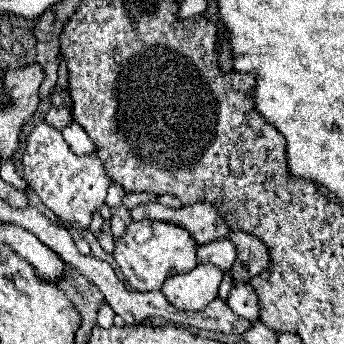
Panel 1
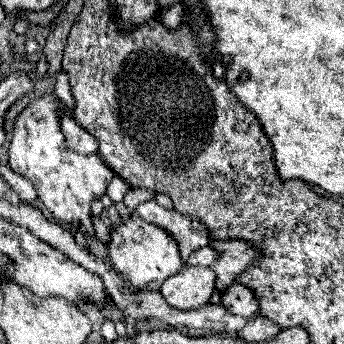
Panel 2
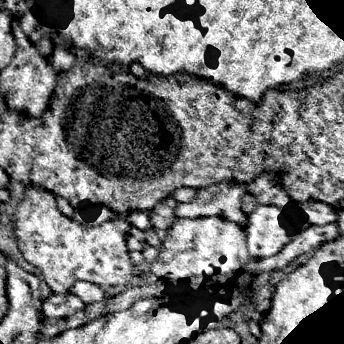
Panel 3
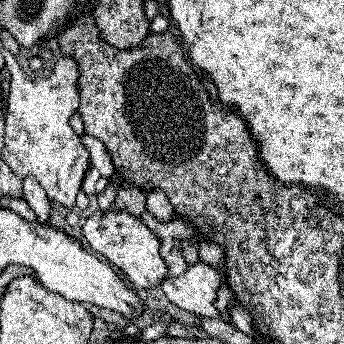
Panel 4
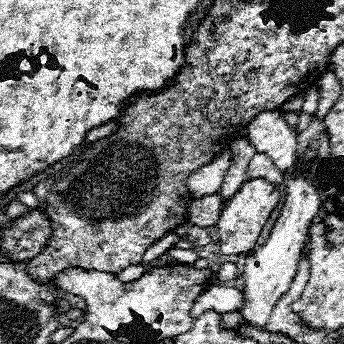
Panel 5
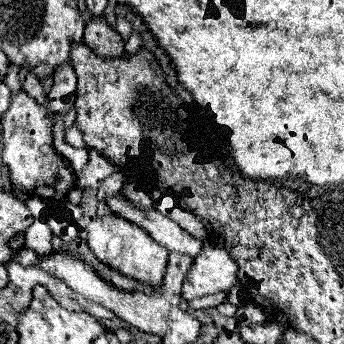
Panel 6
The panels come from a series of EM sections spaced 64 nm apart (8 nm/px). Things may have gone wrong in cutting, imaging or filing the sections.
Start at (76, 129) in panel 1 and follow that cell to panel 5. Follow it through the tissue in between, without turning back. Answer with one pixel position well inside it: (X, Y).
(161, 247)

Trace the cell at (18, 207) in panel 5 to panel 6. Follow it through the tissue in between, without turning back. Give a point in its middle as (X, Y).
(124, 27)

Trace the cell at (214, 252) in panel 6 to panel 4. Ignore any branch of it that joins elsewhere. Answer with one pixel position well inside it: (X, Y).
(195, 293)

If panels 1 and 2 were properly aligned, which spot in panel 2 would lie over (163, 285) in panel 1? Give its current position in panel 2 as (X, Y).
(160, 287)

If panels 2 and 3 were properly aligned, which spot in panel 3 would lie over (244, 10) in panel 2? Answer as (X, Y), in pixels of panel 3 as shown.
(108, 0)

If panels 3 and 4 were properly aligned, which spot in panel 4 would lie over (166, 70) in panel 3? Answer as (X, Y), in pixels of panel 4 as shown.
(234, 95)

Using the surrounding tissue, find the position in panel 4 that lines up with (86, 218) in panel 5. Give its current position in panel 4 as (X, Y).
(135, 86)

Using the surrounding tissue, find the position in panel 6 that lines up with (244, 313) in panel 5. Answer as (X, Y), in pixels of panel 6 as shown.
(27, 247)

